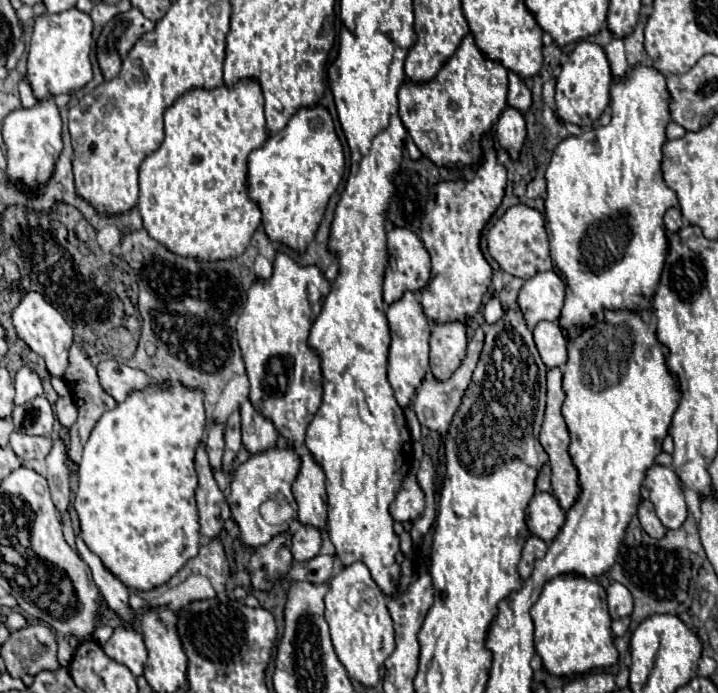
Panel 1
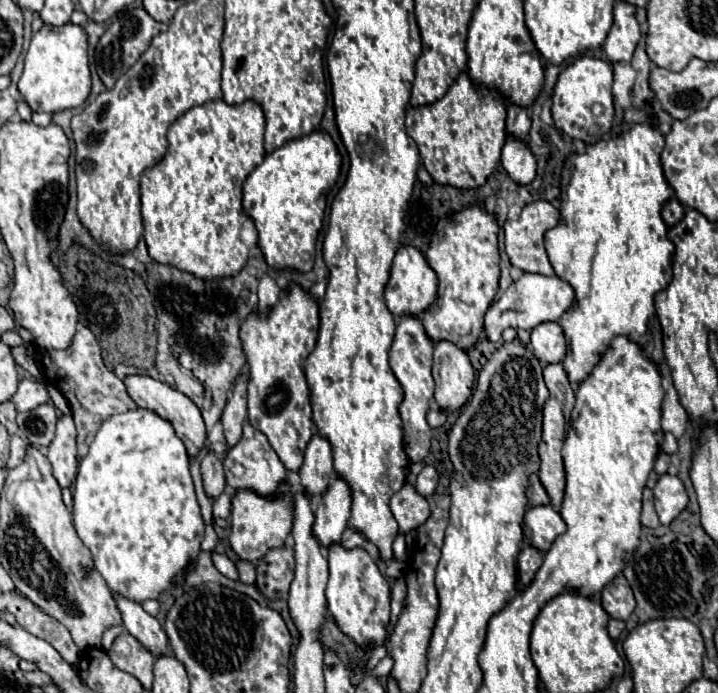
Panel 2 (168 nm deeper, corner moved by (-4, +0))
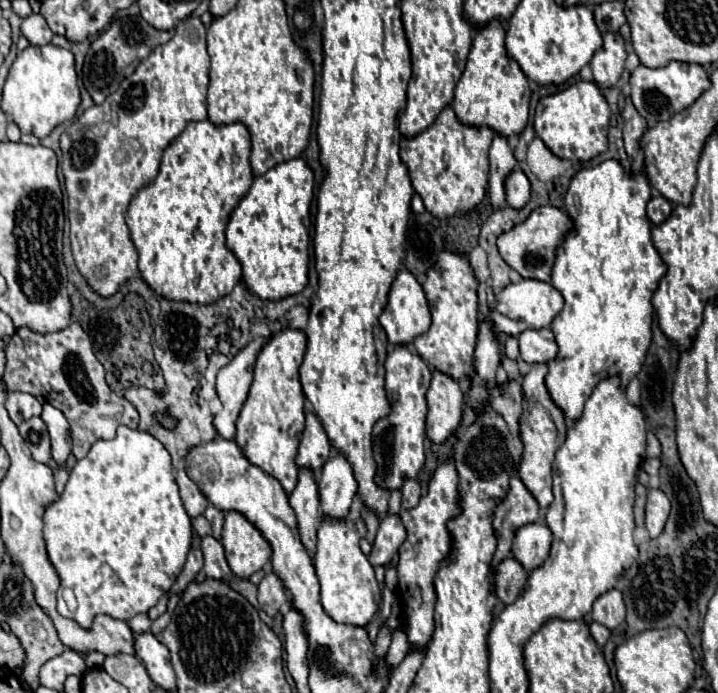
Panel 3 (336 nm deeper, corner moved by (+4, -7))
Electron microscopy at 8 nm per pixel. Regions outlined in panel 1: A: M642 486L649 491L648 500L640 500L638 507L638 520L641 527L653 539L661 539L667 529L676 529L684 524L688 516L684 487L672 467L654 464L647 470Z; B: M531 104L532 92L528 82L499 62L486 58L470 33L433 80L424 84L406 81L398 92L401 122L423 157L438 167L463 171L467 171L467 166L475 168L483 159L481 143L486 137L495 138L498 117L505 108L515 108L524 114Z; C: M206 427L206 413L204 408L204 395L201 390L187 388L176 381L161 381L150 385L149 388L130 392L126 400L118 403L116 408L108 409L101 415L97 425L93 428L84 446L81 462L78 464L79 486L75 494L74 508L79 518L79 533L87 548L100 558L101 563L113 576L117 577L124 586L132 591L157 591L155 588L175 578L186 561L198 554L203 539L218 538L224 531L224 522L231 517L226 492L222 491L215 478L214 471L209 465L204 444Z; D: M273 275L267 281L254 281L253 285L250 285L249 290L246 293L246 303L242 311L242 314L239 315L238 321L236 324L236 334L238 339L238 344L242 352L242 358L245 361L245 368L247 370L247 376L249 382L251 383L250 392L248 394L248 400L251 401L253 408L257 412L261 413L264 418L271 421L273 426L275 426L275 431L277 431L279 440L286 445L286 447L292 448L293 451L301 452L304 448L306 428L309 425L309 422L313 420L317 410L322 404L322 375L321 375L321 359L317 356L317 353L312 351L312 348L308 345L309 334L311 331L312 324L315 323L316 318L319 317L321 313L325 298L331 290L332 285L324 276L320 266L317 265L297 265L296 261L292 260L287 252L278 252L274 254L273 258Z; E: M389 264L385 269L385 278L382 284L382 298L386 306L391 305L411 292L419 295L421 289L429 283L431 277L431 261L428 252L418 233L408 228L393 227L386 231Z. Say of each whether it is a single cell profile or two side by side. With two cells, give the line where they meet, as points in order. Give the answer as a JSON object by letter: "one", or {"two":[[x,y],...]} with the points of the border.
{"A":{"two":[[649,499],[656,516],[667,528]]},"B":{"two":[[508,71],[506,91],[506,103],[508,106]]},"C":{"two":[[203,441],[195,448],[193,457],[194,471],[197,478],[194,498],[201,538]]},"D":"one","E":"one"}

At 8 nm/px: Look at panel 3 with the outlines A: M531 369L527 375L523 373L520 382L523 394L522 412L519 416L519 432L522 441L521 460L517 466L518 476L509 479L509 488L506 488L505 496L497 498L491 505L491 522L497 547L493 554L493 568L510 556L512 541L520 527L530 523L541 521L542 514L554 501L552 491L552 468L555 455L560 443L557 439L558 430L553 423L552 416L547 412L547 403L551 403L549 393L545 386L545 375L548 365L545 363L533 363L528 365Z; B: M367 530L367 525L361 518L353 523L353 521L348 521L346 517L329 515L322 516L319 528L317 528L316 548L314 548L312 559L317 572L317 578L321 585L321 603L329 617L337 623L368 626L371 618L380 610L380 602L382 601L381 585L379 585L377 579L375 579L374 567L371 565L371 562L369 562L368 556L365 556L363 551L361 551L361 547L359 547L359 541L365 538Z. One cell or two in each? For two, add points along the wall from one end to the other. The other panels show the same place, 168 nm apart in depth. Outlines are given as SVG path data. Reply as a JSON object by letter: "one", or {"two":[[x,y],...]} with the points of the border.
{"A":{"two":[[518,476],[538,504],[539,510],[542,513]]},"B":"one"}

